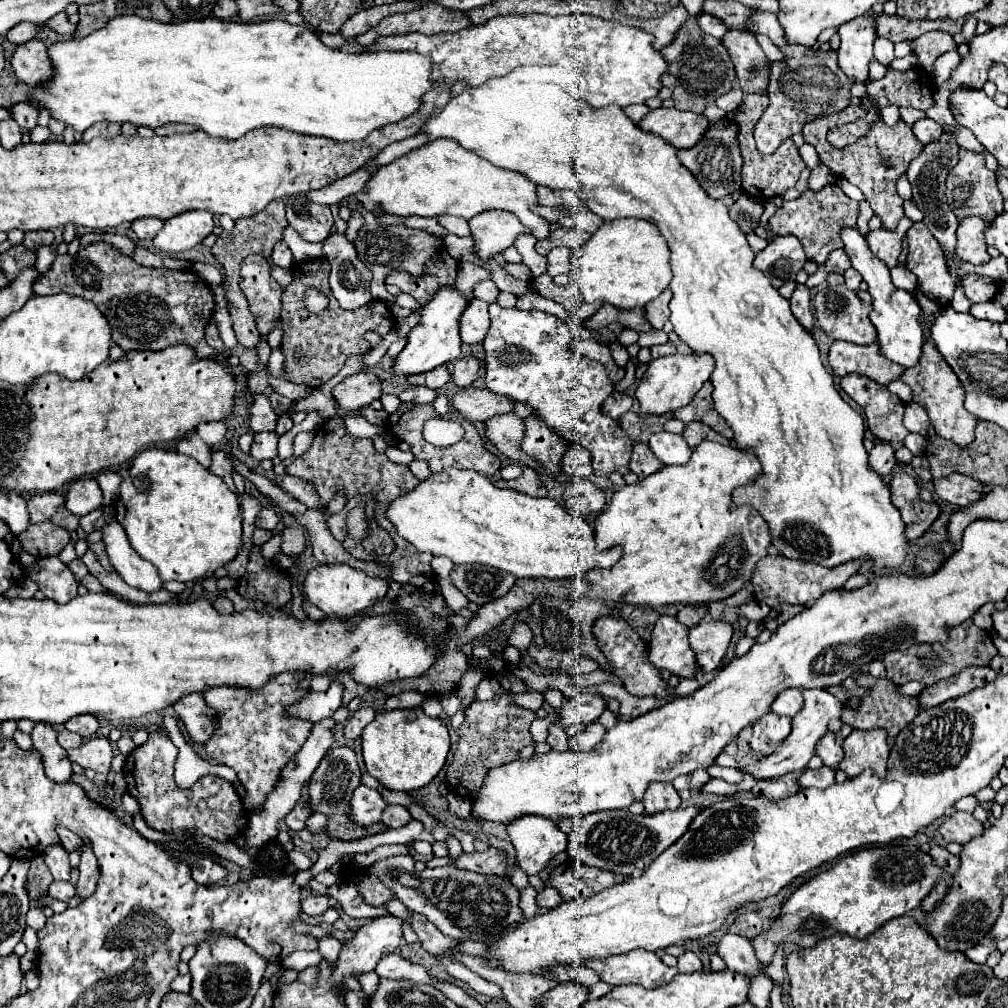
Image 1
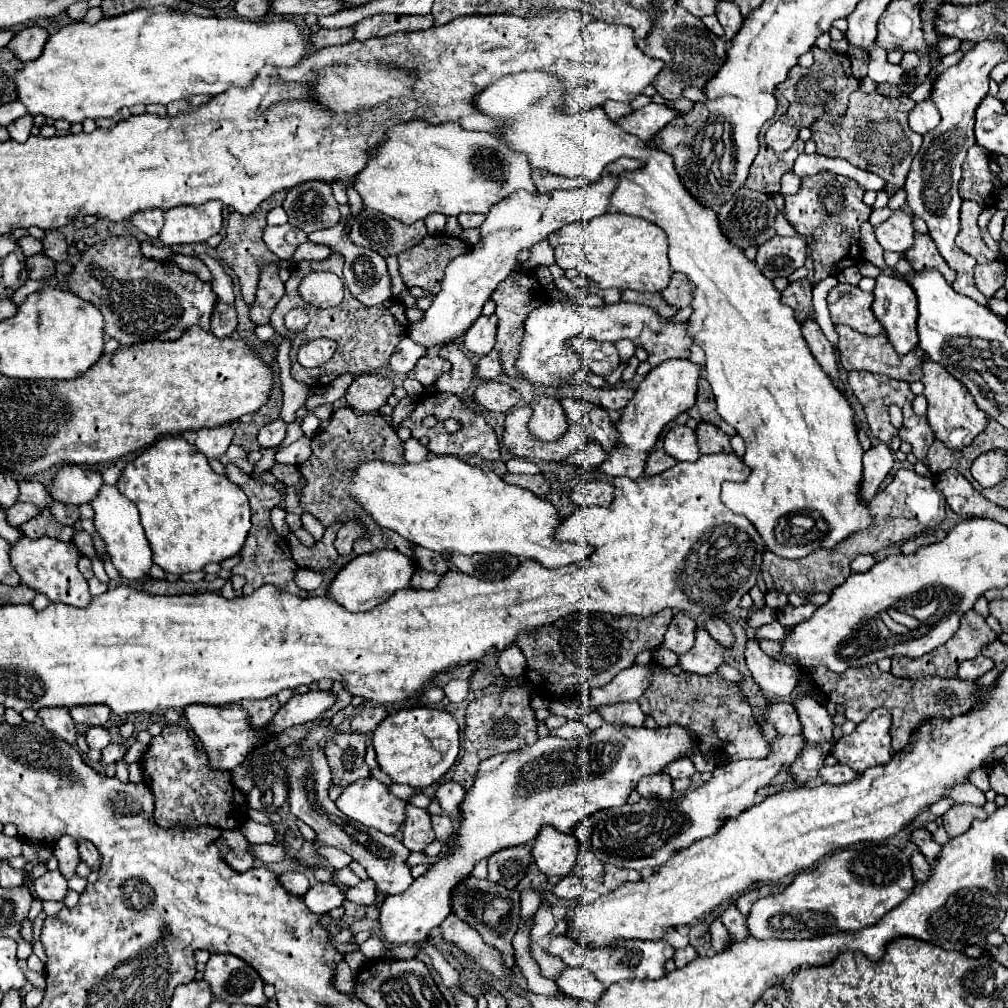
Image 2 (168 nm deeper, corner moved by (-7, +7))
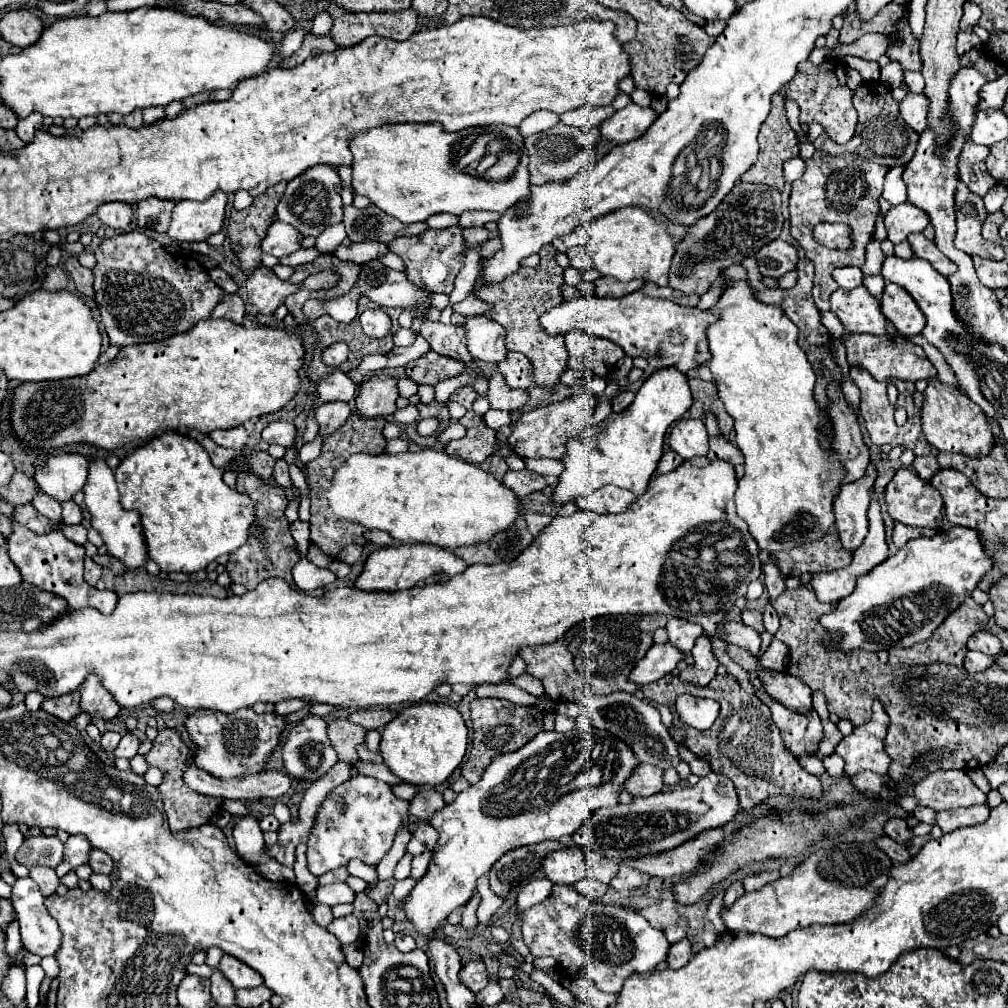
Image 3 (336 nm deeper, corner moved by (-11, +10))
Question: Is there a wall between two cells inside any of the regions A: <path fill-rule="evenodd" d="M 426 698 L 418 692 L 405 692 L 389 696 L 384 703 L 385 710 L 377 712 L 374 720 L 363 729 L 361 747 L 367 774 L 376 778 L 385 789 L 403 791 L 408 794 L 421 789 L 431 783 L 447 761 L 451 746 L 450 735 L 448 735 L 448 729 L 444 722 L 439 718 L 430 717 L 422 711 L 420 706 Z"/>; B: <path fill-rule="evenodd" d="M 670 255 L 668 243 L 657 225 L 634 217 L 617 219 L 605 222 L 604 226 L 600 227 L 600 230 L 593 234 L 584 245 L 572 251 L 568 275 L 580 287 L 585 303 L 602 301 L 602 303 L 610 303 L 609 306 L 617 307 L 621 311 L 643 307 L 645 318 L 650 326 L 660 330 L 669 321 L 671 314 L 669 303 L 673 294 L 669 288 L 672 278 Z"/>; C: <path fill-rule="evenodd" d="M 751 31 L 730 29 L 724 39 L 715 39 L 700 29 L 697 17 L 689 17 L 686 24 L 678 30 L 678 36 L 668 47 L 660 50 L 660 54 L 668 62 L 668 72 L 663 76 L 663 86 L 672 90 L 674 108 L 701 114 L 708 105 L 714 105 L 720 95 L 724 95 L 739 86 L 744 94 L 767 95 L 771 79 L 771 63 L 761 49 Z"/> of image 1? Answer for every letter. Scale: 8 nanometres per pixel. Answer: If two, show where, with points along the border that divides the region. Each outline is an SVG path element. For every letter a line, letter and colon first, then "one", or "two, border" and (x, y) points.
A: two, border (419, 706), (402, 708), (385, 710)
B: two, border (668, 288), (655, 298), (643, 307)
C: two, border (721, 39), (721, 43), (733, 65), (737, 84)

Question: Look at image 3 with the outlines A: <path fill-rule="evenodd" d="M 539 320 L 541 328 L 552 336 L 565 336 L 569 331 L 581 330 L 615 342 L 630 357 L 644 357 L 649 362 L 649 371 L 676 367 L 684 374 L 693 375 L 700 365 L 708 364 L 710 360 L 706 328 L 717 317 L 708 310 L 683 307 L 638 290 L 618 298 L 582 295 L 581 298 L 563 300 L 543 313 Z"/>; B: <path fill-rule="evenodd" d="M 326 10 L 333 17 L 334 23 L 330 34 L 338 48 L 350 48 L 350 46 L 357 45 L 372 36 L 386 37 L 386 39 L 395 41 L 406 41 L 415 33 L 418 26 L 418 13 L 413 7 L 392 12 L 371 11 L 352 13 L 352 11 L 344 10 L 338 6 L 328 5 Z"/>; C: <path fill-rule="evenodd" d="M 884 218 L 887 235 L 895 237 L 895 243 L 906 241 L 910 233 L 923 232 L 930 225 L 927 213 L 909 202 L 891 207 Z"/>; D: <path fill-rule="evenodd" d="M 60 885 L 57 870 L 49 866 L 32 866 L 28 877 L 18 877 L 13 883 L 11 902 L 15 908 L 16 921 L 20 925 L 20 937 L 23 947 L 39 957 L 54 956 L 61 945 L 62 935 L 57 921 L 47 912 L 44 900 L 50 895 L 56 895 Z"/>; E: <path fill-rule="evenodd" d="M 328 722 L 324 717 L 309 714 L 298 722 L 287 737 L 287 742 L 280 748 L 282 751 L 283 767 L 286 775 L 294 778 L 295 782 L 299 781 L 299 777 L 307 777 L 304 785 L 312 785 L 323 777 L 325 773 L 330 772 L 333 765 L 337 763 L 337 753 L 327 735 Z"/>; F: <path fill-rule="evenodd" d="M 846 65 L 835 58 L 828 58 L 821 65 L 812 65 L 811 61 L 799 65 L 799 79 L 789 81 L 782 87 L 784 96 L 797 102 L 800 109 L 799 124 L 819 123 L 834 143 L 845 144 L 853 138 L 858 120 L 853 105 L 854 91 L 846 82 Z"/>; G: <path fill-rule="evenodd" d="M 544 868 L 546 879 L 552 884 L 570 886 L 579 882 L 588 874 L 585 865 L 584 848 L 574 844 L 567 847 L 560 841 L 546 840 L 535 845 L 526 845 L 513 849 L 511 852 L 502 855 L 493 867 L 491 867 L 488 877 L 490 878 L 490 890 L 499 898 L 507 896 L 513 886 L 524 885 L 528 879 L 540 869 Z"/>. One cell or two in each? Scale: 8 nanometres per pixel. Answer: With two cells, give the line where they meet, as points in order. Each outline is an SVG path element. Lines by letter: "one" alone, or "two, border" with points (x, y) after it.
A: one
B: one
C: one
D: two, border (28, 875), (38, 887), (45, 898)
E: one
F: one
G: two, border (566, 846), (548, 853), (542, 859), (542, 866)

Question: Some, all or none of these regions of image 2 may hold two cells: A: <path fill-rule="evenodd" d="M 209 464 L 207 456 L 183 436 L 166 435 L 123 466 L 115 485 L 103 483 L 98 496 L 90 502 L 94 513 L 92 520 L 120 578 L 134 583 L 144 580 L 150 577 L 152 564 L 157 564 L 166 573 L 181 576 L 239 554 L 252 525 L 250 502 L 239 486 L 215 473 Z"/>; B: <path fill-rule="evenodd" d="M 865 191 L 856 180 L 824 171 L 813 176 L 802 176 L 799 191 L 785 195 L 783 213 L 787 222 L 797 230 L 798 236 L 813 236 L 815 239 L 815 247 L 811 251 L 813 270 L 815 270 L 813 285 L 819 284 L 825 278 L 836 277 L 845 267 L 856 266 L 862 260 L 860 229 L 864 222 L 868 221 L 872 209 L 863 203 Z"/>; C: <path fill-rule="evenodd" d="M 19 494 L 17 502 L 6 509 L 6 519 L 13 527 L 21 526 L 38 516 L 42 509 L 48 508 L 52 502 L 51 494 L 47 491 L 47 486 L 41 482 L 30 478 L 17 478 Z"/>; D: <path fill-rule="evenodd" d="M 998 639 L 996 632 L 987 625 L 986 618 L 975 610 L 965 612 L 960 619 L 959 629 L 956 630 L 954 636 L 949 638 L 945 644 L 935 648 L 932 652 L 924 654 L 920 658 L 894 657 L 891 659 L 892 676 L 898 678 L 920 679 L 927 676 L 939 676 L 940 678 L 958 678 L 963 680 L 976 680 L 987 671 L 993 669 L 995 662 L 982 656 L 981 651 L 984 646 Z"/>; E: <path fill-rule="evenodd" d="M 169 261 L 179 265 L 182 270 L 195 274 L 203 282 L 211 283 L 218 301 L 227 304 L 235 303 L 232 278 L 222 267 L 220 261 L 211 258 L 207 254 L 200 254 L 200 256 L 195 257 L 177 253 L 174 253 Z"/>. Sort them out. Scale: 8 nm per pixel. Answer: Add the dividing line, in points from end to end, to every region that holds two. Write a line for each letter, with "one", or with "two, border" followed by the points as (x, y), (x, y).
A: two, border (113, 485), (138, 510), (140, 525), (149, 544), (151, 559), (154, 563)
B: one
C: two, border (17, 501), (31, 501), (41, 509)
D: two, border (980, 654), (965, 660), (957, 668), (958, 674)
E: two, border (195, 257), (209, 270), (211, 282)

